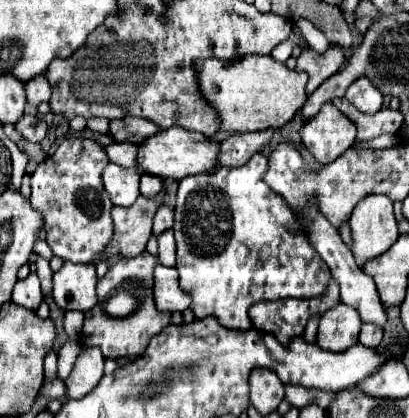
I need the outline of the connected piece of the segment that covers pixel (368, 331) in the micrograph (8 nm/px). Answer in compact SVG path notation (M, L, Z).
M364 323L360 329L360 343L364 347L372 347L376 349L382 343L382 329L372 325L372 323Z

